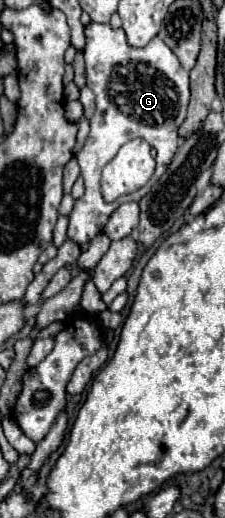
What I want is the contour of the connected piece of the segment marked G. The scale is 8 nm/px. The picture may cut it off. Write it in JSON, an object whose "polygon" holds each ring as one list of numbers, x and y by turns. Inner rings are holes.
{"polygon":[[97,22,85,26,85,38,87,86,95,94,95,114,91,116,89,138,75,156,85,180,85,194,75,202,75,208,69,214,67,236,77,244,87,244,93,240,103,230,103,224,119,204,127,200,139,202,155,184,155,180,159,180,177,152,177,130,185,120,189,104,189,72,181,68,177,56,163,44,163,40,153,38,145,48,135,48,127,42,123,28,113,30,109,24],[131,138,145,138,157,150,157,170,149,184,139,192,121,196,115,202,105,202,101,196,101,170,111,160,111,156,115,156,117,150]]}

